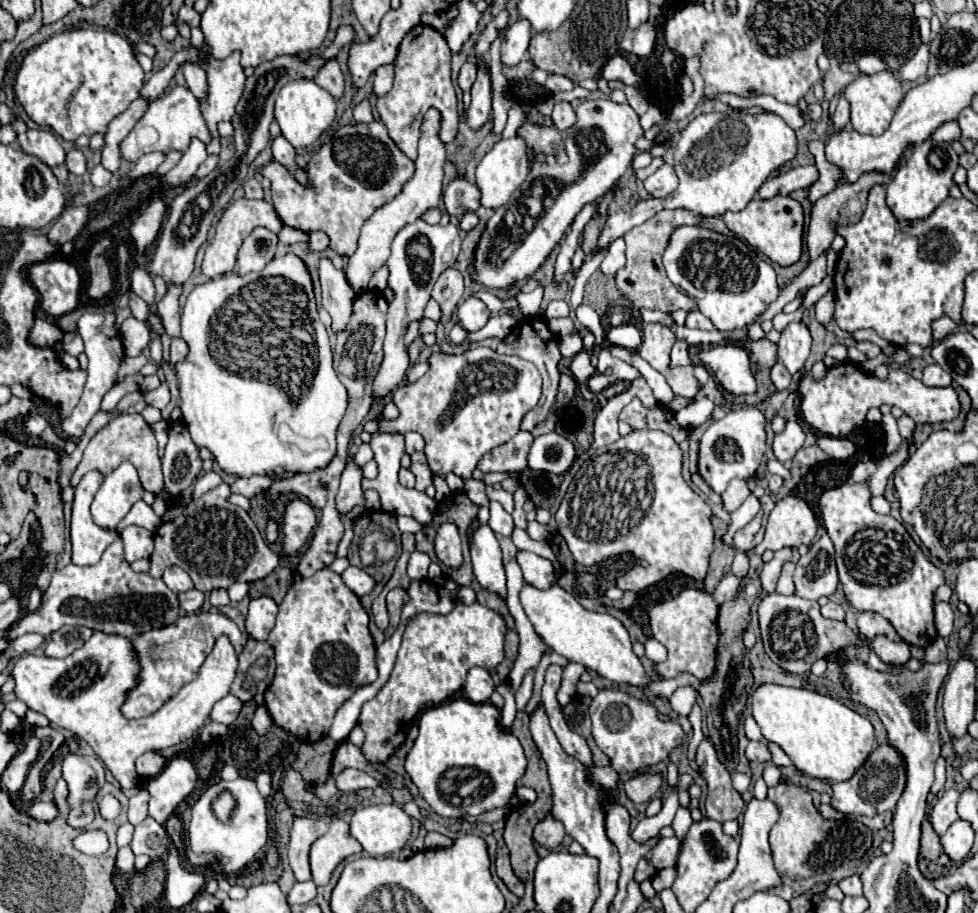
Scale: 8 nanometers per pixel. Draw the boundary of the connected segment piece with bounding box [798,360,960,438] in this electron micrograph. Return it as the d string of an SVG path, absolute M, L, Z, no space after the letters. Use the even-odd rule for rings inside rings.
M846 360L838 366L826 370L822 378L814 378L806 374L798 384L798 394L802 398L800 410L802 418L812 426L814 432L842 438L848 436L856 426L866 420L866 412L882 404L902 408L916 424L936 424L936 422L952 422L960 414L960 402L954 388L930 388L916 380L912 374L902 368L892 368L886 380L876 378L870 372L864 372L860 364Z

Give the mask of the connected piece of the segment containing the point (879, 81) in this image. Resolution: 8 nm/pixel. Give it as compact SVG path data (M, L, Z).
M882 70L878 74L860 74L854 82L846 86L844 96L848 98L852 108L852 128L862 134L878 136L888 128L890 120L894 118L894 112L900 106L904 92L902 92L900 80L890 70Z

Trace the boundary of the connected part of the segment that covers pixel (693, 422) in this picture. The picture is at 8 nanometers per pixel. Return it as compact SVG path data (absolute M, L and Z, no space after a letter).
M696 398L690 406L680 410L680 414L676 414L676 420L684 430L694 430L710 418L712 410L714 404L708 398Z

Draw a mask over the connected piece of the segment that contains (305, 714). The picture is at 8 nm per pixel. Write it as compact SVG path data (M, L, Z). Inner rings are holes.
M318 570L314 576L296 582L286 592L278 606L276 626L268 636L268 644L276 654L276 676L264 694L266 708L276 726L296 734L302 742L322 740L332 726L336 710L352 696L352 692L378 678L374 660L376 648L368 632L368 614L362 608L360 598L342 582L340 574L330 570Z

